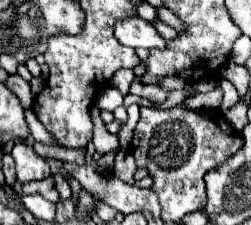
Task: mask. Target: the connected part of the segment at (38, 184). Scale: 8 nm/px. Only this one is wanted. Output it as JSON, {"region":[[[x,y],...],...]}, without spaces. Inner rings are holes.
{"region":[[[51,177],[49,179],[41,179],[41,181],[29,181],[29,183],[25,183],[21,187],[21,191],[23,191],[23,195],[35,195],[37,193],[37,195],[41,195],[47,201],[53,201],[53,203],[57,203],[61,199],[57,189],[55,189],[55,181]]]}

